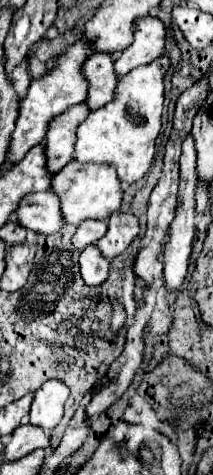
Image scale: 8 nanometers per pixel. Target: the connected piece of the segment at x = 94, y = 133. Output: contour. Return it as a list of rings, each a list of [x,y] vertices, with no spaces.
[[[160,56],[152,64],[134,68],[120,78],[116,100],[108,102],[100,110],[94,110],[88,120],[78,126],[74,160],[78,162],[108,162],[114,164],[118,176],[124,184],[142,180],[156,152],[156,138],[162,130],[162,110],[164,110],[164,74],[170,68],[170,58]]]

